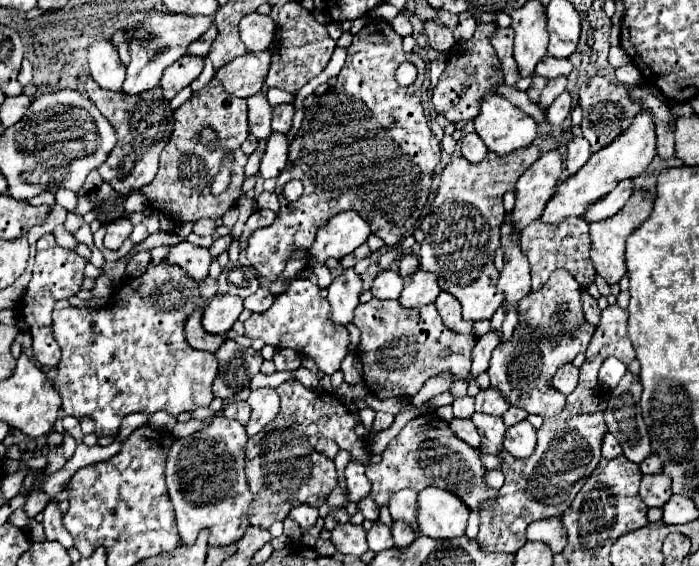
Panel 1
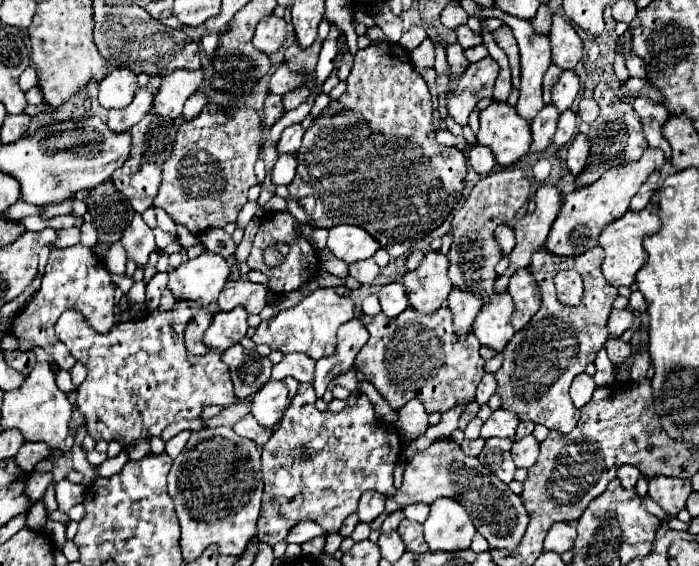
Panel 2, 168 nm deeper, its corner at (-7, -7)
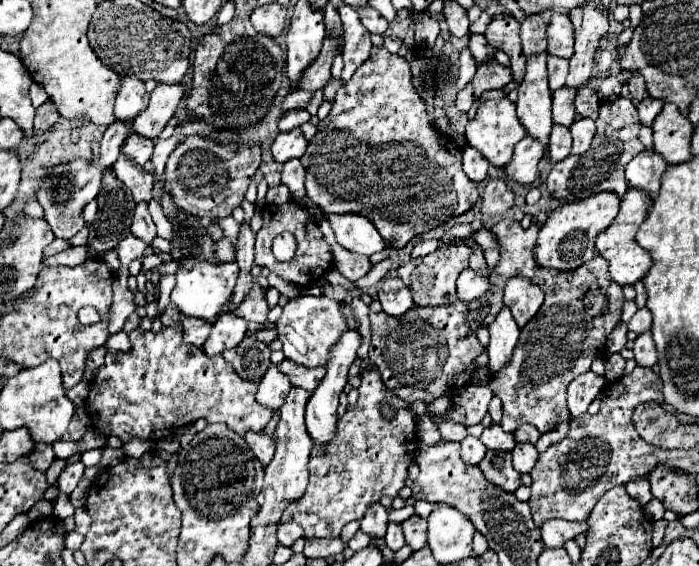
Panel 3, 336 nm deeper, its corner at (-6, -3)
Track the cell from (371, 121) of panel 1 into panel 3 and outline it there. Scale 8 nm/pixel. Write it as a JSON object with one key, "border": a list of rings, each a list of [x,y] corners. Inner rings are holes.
{"border":[[[373,47],[371,57],[337,91],[331,113],[317,123],[317,133],[301,157],[307,173],[307,197],[311,197],[323,213],[363,215],[377,227],[385,243],[395,249],[403,249],[413,237],[465,213],[477,201],[477,183],[473,183],[461,167],[461,149],[443,147],[445,139],[429,123],[425,101],[411,79],[411,65],[405,57],[393,55],[385,47]]]}

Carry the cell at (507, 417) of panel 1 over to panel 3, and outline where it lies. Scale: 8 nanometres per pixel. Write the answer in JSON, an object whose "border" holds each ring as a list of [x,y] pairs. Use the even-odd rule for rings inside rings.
{"border":[[[525,425],[525,427],[519,427],[517,431],[515,431],[515,439],[517,441],[531,441],[531,443],[535,443],[537,439],[539,439],[539,431],[535,429],[535,427],[529,427],[529,425]]]}

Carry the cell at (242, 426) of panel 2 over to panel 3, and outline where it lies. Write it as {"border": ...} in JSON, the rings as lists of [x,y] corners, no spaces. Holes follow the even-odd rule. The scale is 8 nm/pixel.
{"border":[[[265,427],[261,431],[247,431],[245,433],[245,441],[253,449],[253,453],[261,459],[263,465],[267,465],[273,459],[275,437],[273,435],[267,435],[267,429]]]}

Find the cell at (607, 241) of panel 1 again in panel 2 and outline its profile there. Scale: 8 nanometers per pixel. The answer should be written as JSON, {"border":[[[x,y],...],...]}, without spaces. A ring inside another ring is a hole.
{"border":[[[648,205],[642,211],[628,211],[622,219],[610,223],[610,227],[606,227],[606,231],[602,231],[602,235],[598,239],[598,245],[606,253],[604,263],[602,263],[602,271],[604,271],[604,277],[606,277],[606,281],[610,285],[614,285],[614,287],[620,287],[620,285],[630,287],[634,283],[638,269],[648,259],[648,255],[646,255],[646,251],[642,247],[642,239],[646,235],[654,235],[658,231],[658,227],[660,227],[658,207],[656,205]]]}

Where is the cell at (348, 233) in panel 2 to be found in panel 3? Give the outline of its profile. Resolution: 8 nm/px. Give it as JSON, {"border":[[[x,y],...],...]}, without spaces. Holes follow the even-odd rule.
{"border":[[[345,213],[345,215],[325,215],[335,231],[337,243],[347,251],[359,255],[373,255],[385,247],[383,237],[377,233],[375,225],[361,215]]]}

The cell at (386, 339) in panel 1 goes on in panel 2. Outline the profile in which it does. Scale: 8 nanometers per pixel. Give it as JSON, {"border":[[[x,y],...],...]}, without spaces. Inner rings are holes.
{"border":[[[408,307],[394,319],[382,313],[374,317],[362,315],[362,323],[370,331],[370,339],[358,353],[356,367],[372,377],[372,385],[384,395],[392,409],[400,409],[410,399],[418,399],[426,413],[446,413],[454,405],[474,401],[486,361],[478,353],[480,343],[472,331],[464,337],[456,335],[448,307],[440,307],[430,315]]]}

